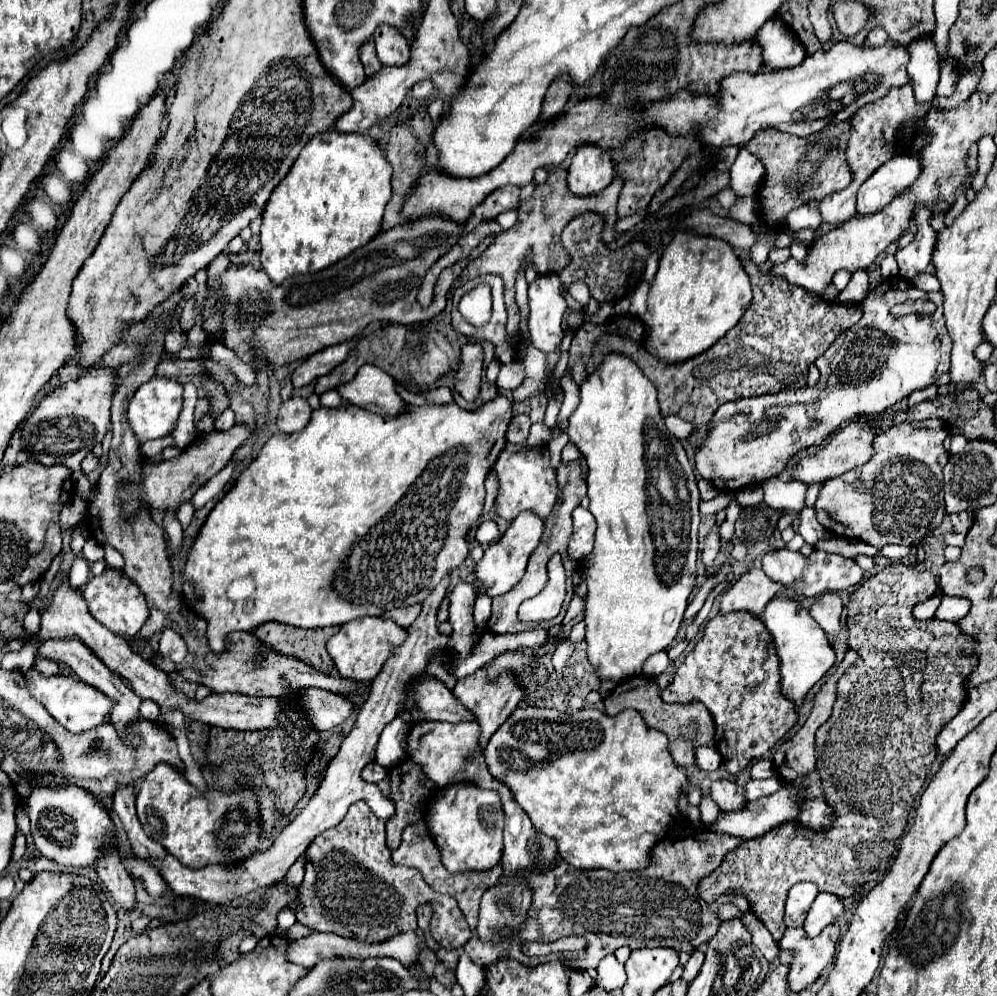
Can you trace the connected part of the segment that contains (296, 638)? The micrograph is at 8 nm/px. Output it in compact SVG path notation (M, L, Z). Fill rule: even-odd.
M267 622L259 626L253 634L259 640L267 642L273 650L297 656L315 666L317 670L321 670L323 674L329 674L333 670L333 660L331 656L327 656L327 642L333 634L337 634L337 626L303 630L279 622Z

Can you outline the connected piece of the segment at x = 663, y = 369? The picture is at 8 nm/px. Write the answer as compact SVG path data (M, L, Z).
M745 260L743 264L751 280L753 302L739 320L739 326L727 332L703 354L685 362L665 364L633 340L625 340L617 334L605 334L597 340L587 364L587 370L593 372L611 352L635 360L659 392L661 414L677 414L685 422L693 424L693 432L687 438L693 448L699 448L707 440L707 426L723 402L805 386L809 364L813 364L815 358L829 348L837 334L861 318L861 310L853 304L829 304L821 296L809 294L799 286L791 286L785 278L769 280L769 270L773 266L769 260L761 266L755 266L751 260Z

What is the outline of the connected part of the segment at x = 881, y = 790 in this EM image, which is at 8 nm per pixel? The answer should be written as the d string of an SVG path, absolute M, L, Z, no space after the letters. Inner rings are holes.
M893 562L869 576L851 594L851 602L847 606L847 644L859 652L859 660L837 682L837 702L833 706L833 714L817 732L817 768L821 772L827 802L835 810L835 826L831 830L813 832L801 824L785 822L765 836L741 842L725 856L723 864L715 872L699 882L699 896L709 906L715 904L721 894L735 892L751 904L751 910L763 920L773 938L779 940L785 932L785 898L789 888L797 882L811 880L817 884L819 892L845 898L859 886L877 882L887 874L895 858L899 838L909 824L915 796L923 790L931 764L937 756L935 738L965 704L967 678L975 670L975 654L969 654L969 648L975 646L975 638L963 634L953 622L937 618L917 620L913 616L915 604L935 594L935 584L937 580L929 570Z

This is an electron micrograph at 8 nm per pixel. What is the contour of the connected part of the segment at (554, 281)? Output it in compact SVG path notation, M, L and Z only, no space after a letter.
M557 274L537 276L529 284L529 336L535 348L547 354L549 366L557 362L557 350L565 336L563 314L565 298Z

